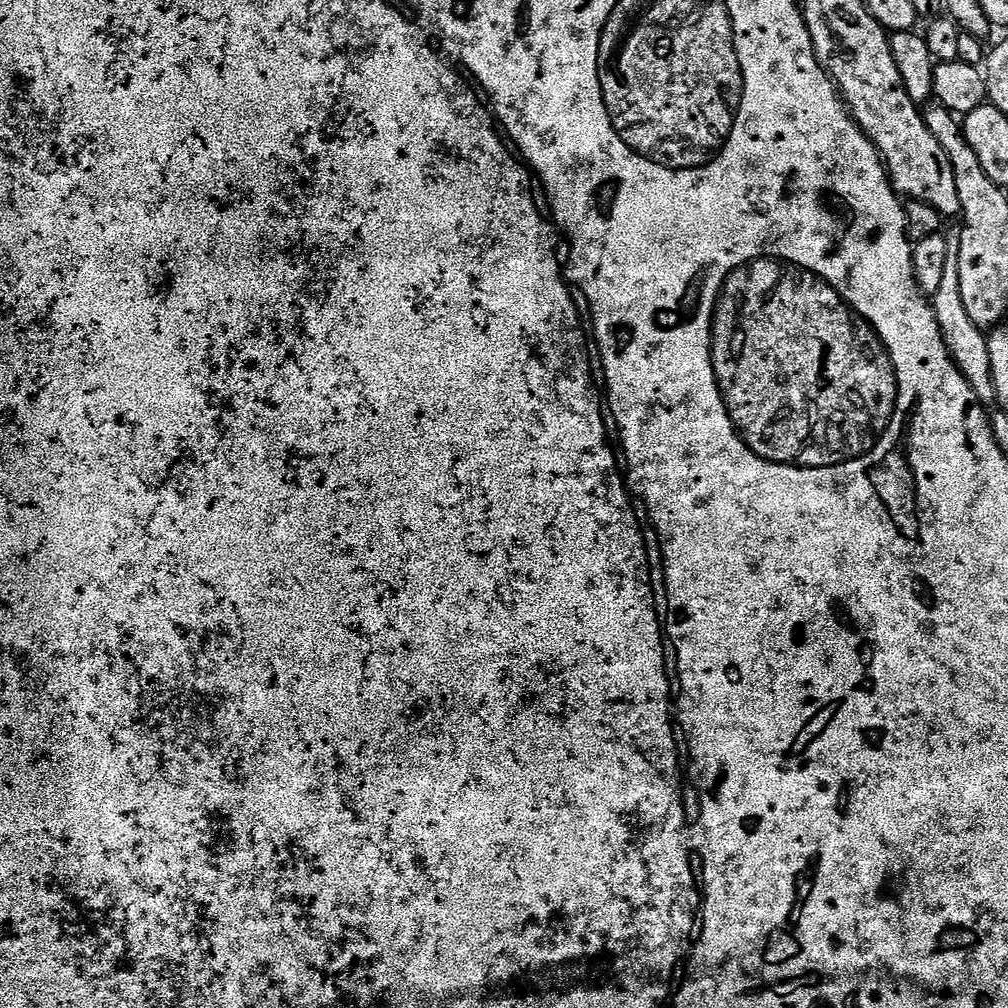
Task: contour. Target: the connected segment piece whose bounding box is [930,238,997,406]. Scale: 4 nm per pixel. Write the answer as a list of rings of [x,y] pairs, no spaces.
[[[949,239],[946,250],[946,270],[942,273],[942,282],[938,286],[938,294],[931,297],[930,300],[932,313],[936,315],[940,333],[946,342],[948,352],[952,355],[952,361],[956,363],[960,373],[972,383],[972,388],[975,390],[980,403],[991,406],[991,404],[997,403],[997,399],[996,387],[992,385],[991,379],[989,379],[992,367],[988,357],[988,336],[985,329],[974,326],[974,322],[970,322],[970,314],[966,314],[966,306],[962,306],[962,286],[958,282],[959,249],[959,239]]]

